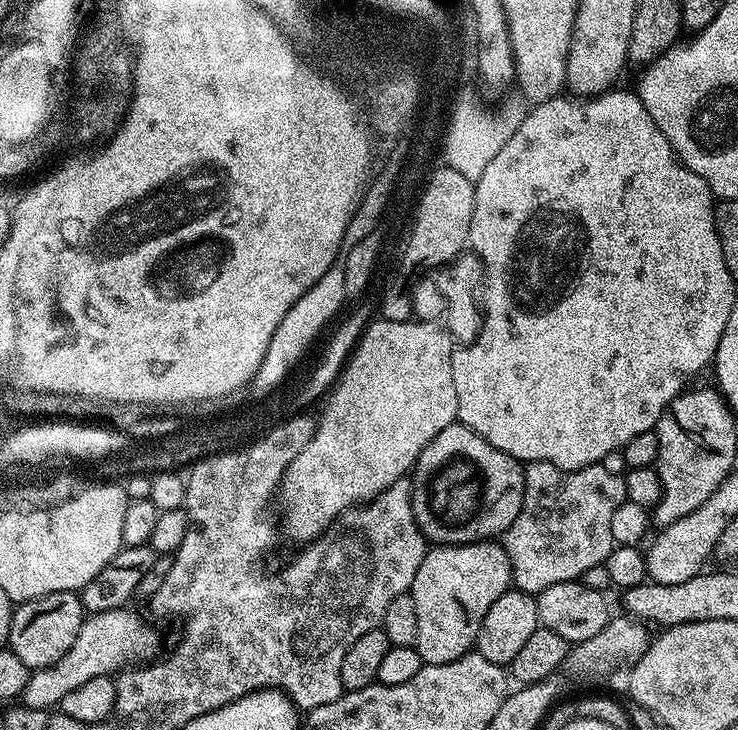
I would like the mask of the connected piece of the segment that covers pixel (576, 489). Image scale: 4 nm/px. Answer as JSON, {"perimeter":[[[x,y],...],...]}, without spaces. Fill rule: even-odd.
{"perimeter":[[[541,460],[523,465],[522,510],[502,537],[512,567],[512,583],[519,591],[538,594],[558,582],[579,581],[590,566],[598,566],[607,560],[614,547],[610,521],[614,518],[614,510],[618,510],[618,506],[622,506],[628,496],[624,476],[604,467],[608,466],[599,463],[579,468],[577,472],[563,472],[558,466]]]}

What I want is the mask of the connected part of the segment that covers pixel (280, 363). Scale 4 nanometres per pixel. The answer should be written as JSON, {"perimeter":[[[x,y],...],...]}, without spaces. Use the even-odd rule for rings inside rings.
{"perimeter":[[[334,268],[328,276],[322,274],[322,278],[318,278],[318,282],[314,282],[314,286],[310,286],[310,290],[306,290],[306,294],[302,294],[302,298],[298,298],[294,306],[290,306],[286,318],[282,318],[278,330],[274,330],[274,338],[270,338],[270,346],[252,376],[256,379],[256,392],[275,392],[276,380],[284,376],[284,368],[288,368],[288,364],[292,364],[292,360],[300,356],[304,344],[312,340],[312,332],[316,332],[322,321],[332,316],[332,308],[340,304],[340,292],[344,292],[344,280],[340,280],[340,272],[336,272]]]}

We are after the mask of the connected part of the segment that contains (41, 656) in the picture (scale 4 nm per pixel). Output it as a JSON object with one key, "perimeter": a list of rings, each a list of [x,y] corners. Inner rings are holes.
{"perimeter":[[[55,592],[23,601],[13,611],[7,647],[22,658],[30,670],[45,668],[58,662],[58,658],[74,646],[74,638],[78,638],[78,630],[82,630],[85,619],[84,604],[76,592]]]}

